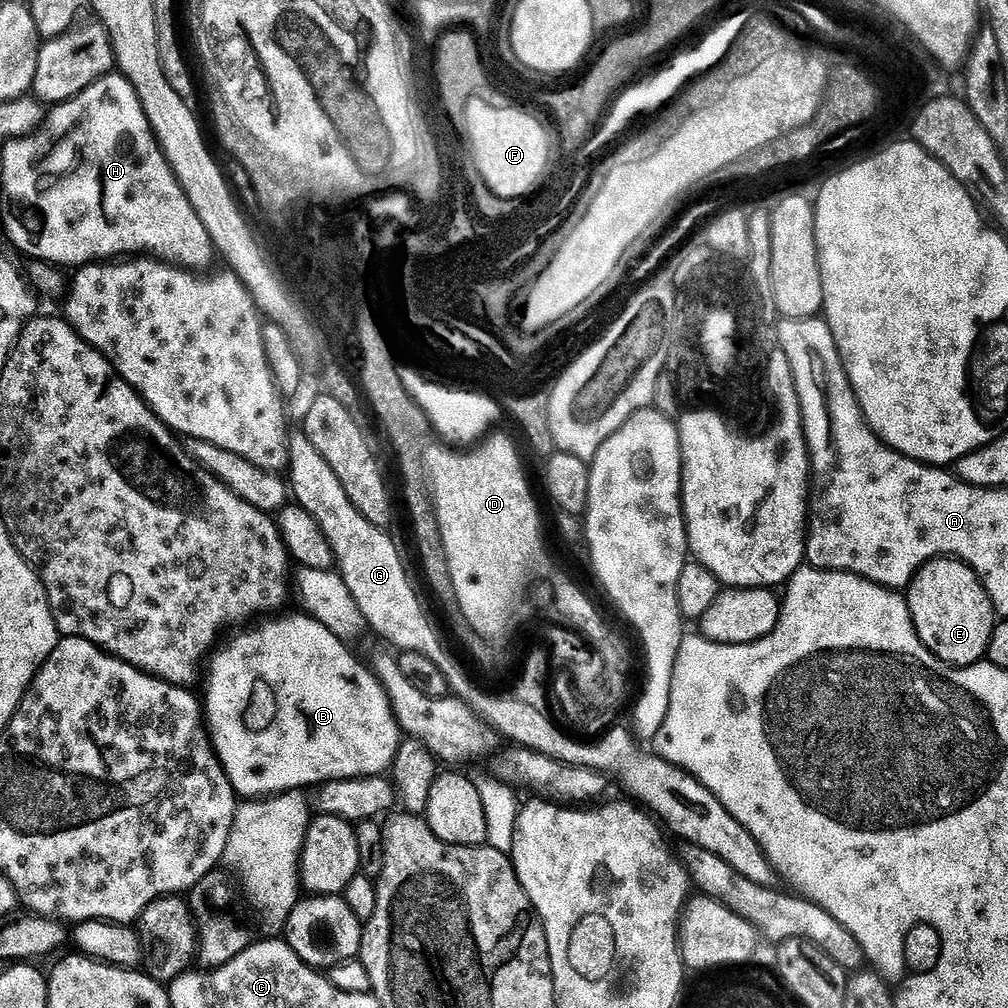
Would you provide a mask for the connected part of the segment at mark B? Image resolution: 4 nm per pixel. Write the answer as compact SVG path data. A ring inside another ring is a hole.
M308 614L302 616L288 616L285 620L278 620L258 632L240 637L229 648L224 649L212 662L212 677L208 680L208 704L206 700L206 727L212 737L212 747L216 750L216 757L220 759L232 788L240 798L258 798L293 790L308 790L311 784L323 786L331 780L354 780L364 777L381 776L389 771L394 758L400 749L402 733L400 724L392 712L392 702L380 677L371 667L368 668L360 660L352 657L347 643L333 634L322 622L313 619ZM272 684L272 700L276 709L272 712L272 721L268 724L268 687Z

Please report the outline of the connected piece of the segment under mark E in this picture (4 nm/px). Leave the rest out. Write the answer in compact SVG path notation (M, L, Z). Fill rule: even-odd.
M951 556L929 560L916 571L916 577L906 589L906 599L918 638L939 660L956 668L965 668L971 664L979 664L987 657L988 643L996 629L998 616L988 592L970 565Z

